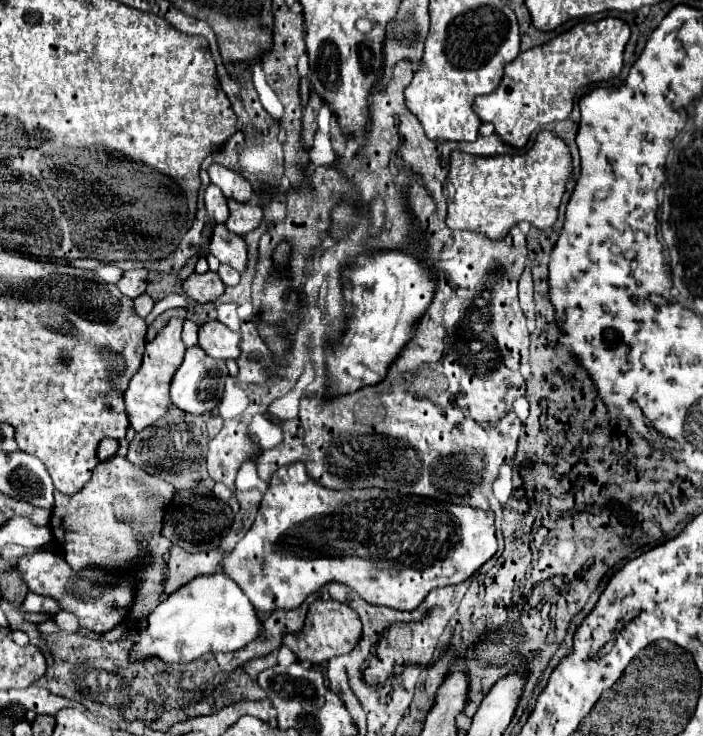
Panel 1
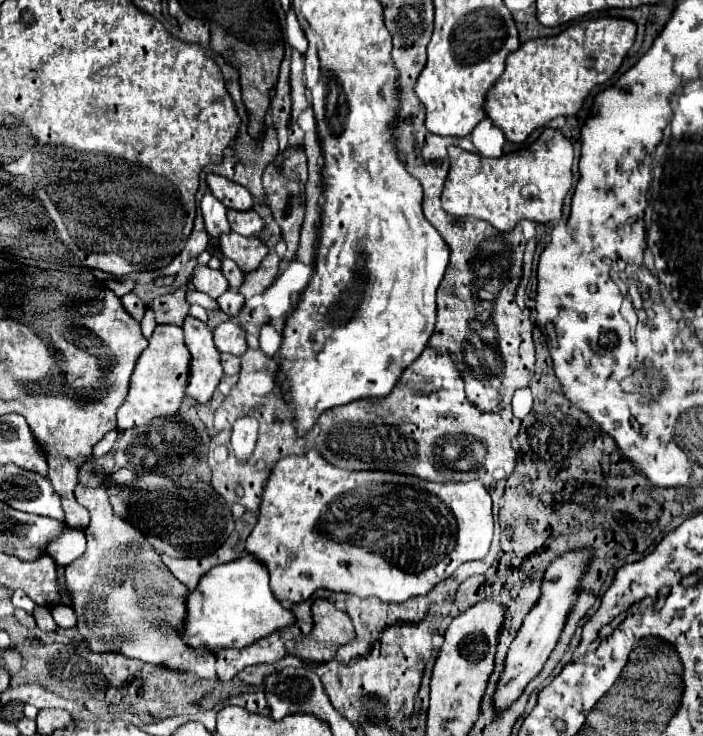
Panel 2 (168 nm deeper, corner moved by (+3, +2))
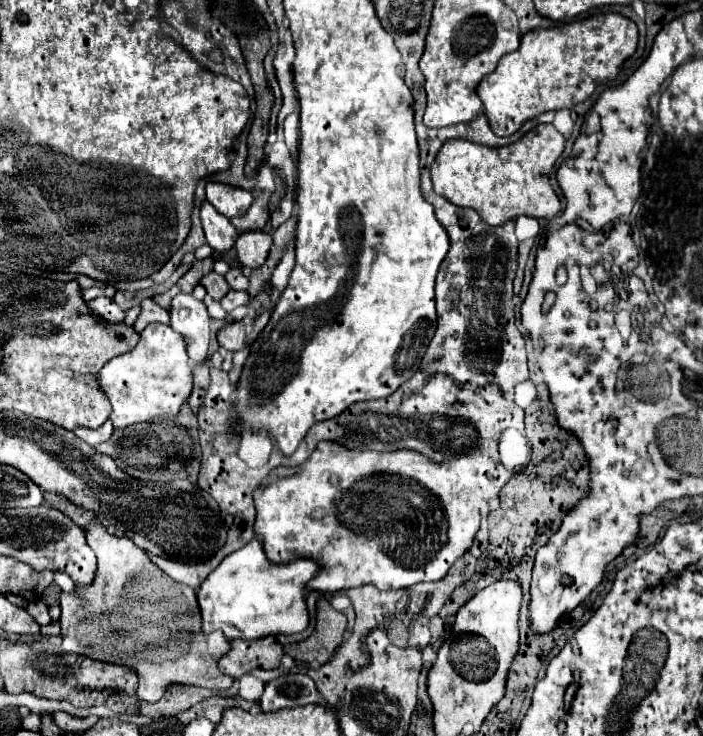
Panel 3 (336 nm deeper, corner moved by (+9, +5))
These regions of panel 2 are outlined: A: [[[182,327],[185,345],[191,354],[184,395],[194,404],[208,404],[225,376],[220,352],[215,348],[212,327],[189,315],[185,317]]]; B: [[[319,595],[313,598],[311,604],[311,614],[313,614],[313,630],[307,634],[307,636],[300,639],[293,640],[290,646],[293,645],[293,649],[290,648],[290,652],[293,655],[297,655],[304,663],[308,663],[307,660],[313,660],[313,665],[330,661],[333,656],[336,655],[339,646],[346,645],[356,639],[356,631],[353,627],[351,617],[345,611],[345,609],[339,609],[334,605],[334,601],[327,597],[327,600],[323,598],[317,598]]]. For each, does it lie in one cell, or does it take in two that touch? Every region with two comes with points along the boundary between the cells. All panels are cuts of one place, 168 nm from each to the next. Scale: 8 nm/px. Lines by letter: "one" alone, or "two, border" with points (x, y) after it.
A: one
B: one

